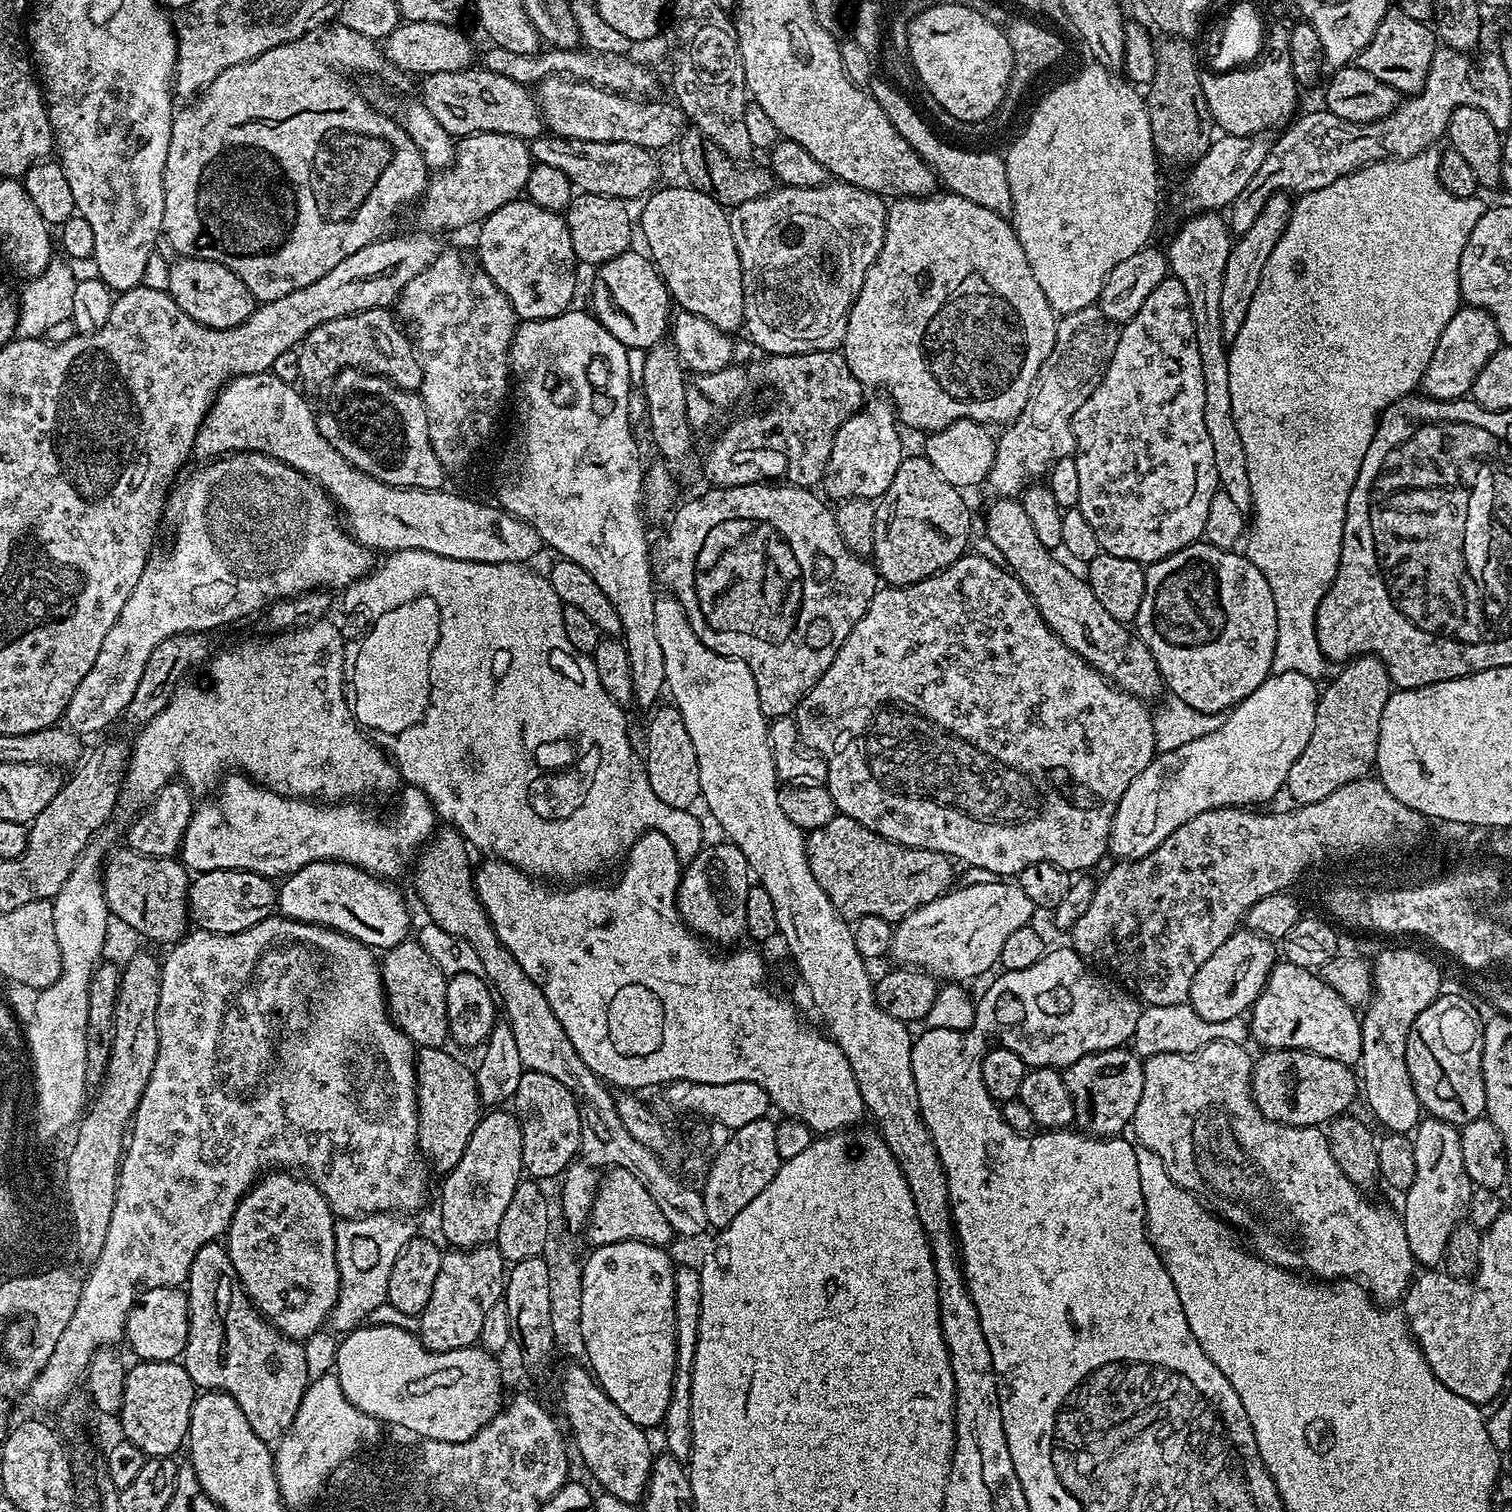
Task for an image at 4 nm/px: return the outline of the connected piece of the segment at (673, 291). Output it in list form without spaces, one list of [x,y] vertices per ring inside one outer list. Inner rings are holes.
[[[683,186],[684,188],[664,188],[653,191],[651,195],[643,201],[644,209],[641,210],[640,216],[638,212],[638,232],[644,235],[644,240],[648,243],[646,247],[647,255],[653,264],[660,271],[660,277],[664,280],[664,285],[668,287],[668,295],[672,297],[677,309],[689,312],[690,314],[698,314],[702,318],[706,318],[706,322],[710,322],[712,326],[718,326],[718,330],[729,334],[736,334],[744,328],[744,289],[746,281],[744,279],[744,271],[742,270],[742,262],[738,258],[738,246],[734,246],[734,234],[730,230],[730,222],[728,221],[729,213],[723,204],[717,202],[714,198],[710,198],[706,194],[702,194],[698,189],[691,186]]]

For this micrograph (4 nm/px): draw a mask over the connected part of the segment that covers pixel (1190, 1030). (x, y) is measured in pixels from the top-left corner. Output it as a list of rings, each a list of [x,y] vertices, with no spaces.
[[[1185,1002],[1174,1006],[1143,1007],[1131,1038],[1133,1051],[1141,1059],[1148,1059],[1162,1053],[1196,1053],[1211,1042],[1233,1042],[1245,1045],[1250,1038],[1249,1023],[1241,1016],[1228,1018],[1223,1022],[1206,1022],[1199,1018],[1192,1005]]]

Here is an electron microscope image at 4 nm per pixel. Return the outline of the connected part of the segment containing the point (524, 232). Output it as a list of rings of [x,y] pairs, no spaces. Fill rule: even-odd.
[[[517,198],[511,200],[506,206],[502,206],[498,210],[494,210],[494,214],[490,214],[479,225],[480,231],[480,264],[479,267],[494,282],[494,286],[498,286],[498,290],[502,290],[502,294],[506,294],[506,298],[510,302],[512,309],[516,311],[520,320],[541,320],[542,318],[554,318],[558,314],[569,311],[573,307],[572,299],[576,296],[576,268],[578,269],[578,261],[574,256],[574,246],[570,242],[570,230],[566,223],[565,217],[558,212],[551,212],[542,206],[538,206],[533,200],[527,198]]]

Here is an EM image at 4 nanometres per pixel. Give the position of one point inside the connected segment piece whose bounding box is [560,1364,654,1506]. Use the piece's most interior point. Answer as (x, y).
(617, 1452)

